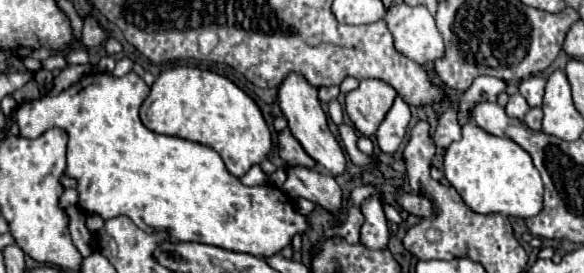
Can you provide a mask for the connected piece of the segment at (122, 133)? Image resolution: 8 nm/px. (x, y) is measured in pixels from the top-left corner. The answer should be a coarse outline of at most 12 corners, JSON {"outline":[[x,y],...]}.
{"outline":[[136,73],[16,109],[68,133],[78,207],[256,257],[308,219],[214,149],[146,129]]}

